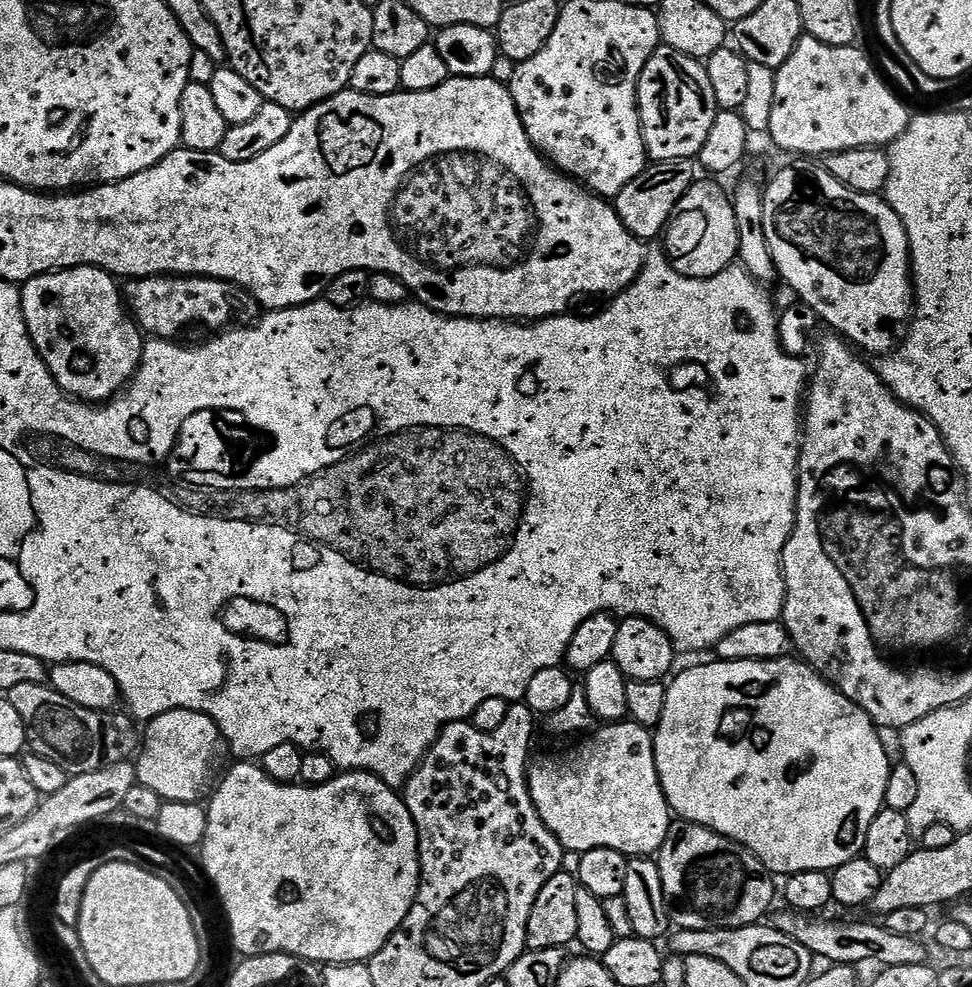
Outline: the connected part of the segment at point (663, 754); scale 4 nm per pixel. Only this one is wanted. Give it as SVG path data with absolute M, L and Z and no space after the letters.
M799 659L751 660L750 662L716 660L711 663L696 664L685 672L677 671L671 677L672 684L667 685L666 710L662 710L662 722L654 729L654 739L656 769L660 775L664 797L668 799L668 807L681 821L712 828L718 835L730 838L735 844L741 844L744 848L749 848L767 866L769 872L773 874L781 872L781 877L784 878L802 870L831 873L838 866L857 859L864 851L866 830L870 830L870 822L874 822L881 808L885 807L886 782L892 773L892 764L890 759L888 760L888 752L884 749L883 742L880 741L881 733L878 731L877 724L857 704L850 702L850 698L843 696L820 673Z

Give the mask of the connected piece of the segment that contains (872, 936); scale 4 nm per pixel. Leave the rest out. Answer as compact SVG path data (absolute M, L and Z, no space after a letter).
M783 910L784 912L780 912L777 914L776 917L773 915L770 920L771 927L777 928L779 932L782 934L786 934L790 938L794 938L796 941L799 942L802 946L806 946L806 950L812 953L813 957L819 958L820 956L827 962L829 965L833 964L851 964L853 966L861 966L860 964L864 964L867 960L876 960L880 959L879 962L883 967L889 968L890 966L918 966L919 964L927 964L929 963L930 957L928 957L928 948L923 943L925 942L923 939L917 938L915 936L899 936L898 934L890 934L886 931L879 923L876 924L839 924L836 920L820 920L824 918L817 918L815 915L812 914L805 914L803 912L793 912L791 910Z

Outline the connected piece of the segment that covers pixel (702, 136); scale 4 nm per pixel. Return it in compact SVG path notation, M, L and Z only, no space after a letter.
M667 46L657 48L640 75L636 104L640 107L640 129L649 161L699 157L718 111L707 67L701 61Z

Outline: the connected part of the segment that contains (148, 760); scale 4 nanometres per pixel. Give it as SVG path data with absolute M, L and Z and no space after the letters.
M179 708L147 721L145 728L148 729L145 732L143 729L142 747L134 764L139 784L150 786L150 790L155 790L165 801L203 801L217 779L216 767L220 764L220 755L226 752L220 727L204 712Z

